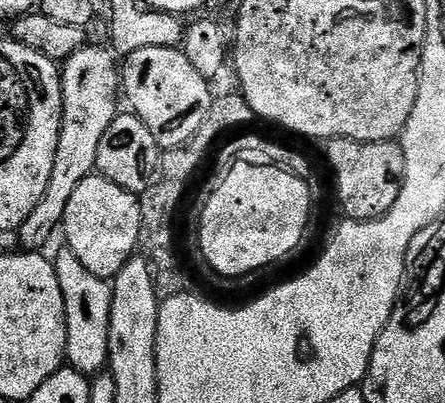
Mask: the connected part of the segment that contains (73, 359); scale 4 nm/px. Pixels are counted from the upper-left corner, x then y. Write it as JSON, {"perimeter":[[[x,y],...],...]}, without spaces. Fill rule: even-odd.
{"perimeter":[[[63,249],[59,256],[54,256],[57,285],[61,285],[61,297],[65,297],[65,321],[67,322],[67,353],[66,362],[76,367],[84,375],[91,377],[108,366],[109,353],[109,325],[111,324],[111,289],[108,280],[97,277],[77,261],[77,253],[70,249]]]}

